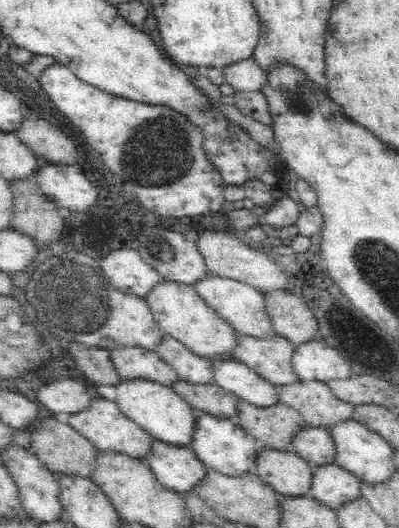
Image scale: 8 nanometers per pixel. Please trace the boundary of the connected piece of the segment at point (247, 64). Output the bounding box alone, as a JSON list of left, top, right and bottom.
[220,56,265,91]

